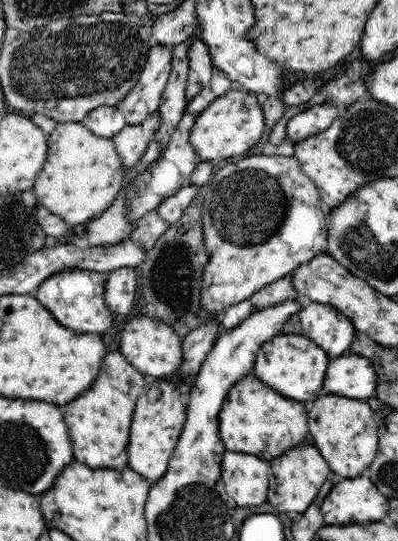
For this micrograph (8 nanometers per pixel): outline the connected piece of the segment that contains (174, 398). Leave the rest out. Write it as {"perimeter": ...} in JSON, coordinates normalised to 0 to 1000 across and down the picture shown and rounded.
{"perimeter":[[[367,697],[359,726],[344,736],[337,771],[322,799],[319,856],[339,874],[387,893],[420,871],[447,811],[467,780],[467,756],[455,741],[455,723],[407,699]]]}

